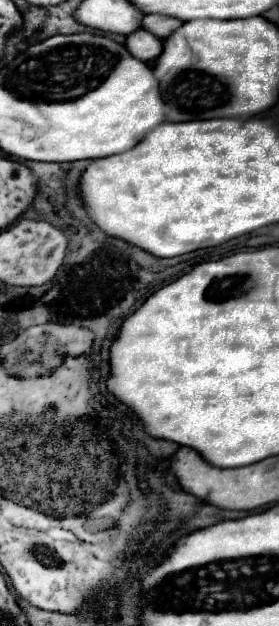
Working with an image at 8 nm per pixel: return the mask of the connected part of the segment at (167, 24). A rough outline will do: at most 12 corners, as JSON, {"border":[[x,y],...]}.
{"border":[[144,16],[142,28],[160,38],[172,34],[180,20]]}

